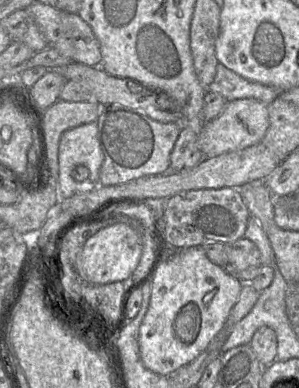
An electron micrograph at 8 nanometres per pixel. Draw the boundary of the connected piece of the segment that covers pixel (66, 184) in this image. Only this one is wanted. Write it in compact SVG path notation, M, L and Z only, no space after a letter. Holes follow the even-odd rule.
M97 121L65 131L61 136L58 150L60 200L101 186L99 172L103 160ZM77 165L84 165L89 169L87 180L76 182L73 179L71 172Z

